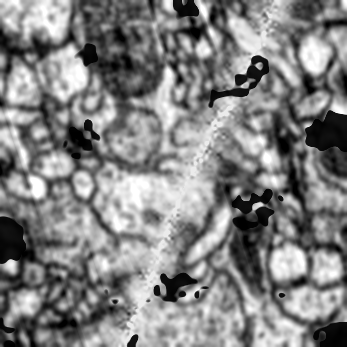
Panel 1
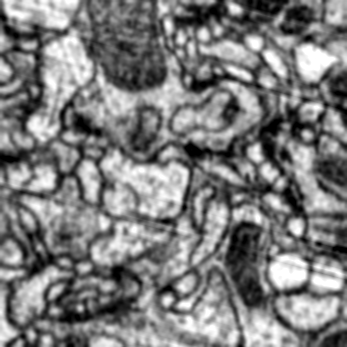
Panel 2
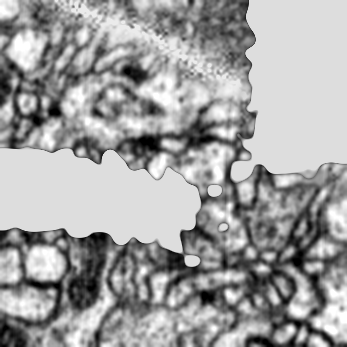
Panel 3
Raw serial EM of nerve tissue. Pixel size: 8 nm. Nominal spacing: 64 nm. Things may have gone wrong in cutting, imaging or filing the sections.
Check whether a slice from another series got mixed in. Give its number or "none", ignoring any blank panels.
none

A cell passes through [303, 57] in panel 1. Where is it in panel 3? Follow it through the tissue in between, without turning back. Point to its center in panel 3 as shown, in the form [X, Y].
[25, 52]

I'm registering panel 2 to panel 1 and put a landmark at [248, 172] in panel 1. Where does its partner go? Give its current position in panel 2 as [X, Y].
[244, 182]

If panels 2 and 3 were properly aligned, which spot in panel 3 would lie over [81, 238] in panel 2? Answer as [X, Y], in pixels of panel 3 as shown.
[256, 231]

